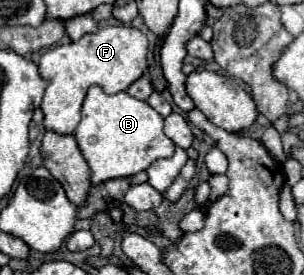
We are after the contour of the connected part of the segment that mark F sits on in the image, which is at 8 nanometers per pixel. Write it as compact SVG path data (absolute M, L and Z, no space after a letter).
M105 25L95 33L83 35L79 41L53 47L39 59L39 71L49 81L41 109L45 113L45 129L57 133L73 133L81 121L81 105L91 85L103 87L105 93L127 91L147 71L147 37L131 25Z

